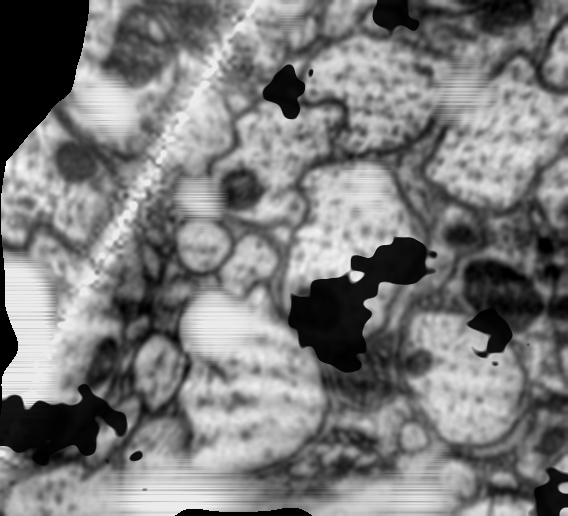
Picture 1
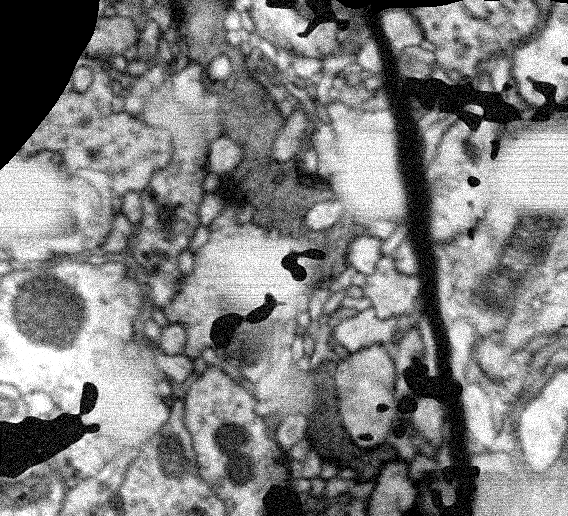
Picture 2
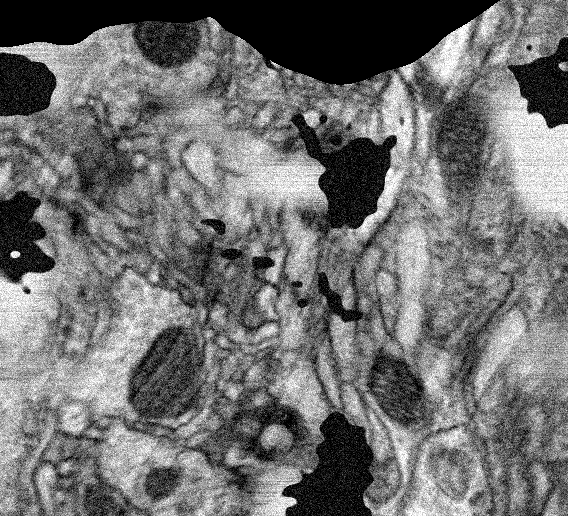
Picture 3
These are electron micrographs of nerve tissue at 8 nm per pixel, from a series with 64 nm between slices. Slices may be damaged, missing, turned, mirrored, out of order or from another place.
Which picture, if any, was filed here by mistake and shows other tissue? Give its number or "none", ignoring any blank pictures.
1

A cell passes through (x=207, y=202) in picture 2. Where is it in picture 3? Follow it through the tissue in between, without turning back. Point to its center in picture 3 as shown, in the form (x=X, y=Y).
(x=101, y=259)

